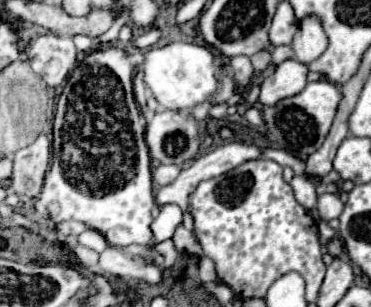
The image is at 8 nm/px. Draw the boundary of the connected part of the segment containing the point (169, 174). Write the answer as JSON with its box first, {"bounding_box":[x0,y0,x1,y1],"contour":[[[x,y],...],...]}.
{"bounding_box":[153,165,179,187],"contour":[[[159,165],[157,169],[153,169],[153,183],[155,187],[163,187],[167,183],[171,183],[177,175],[179,175],[179,167],[175,165]]]}

